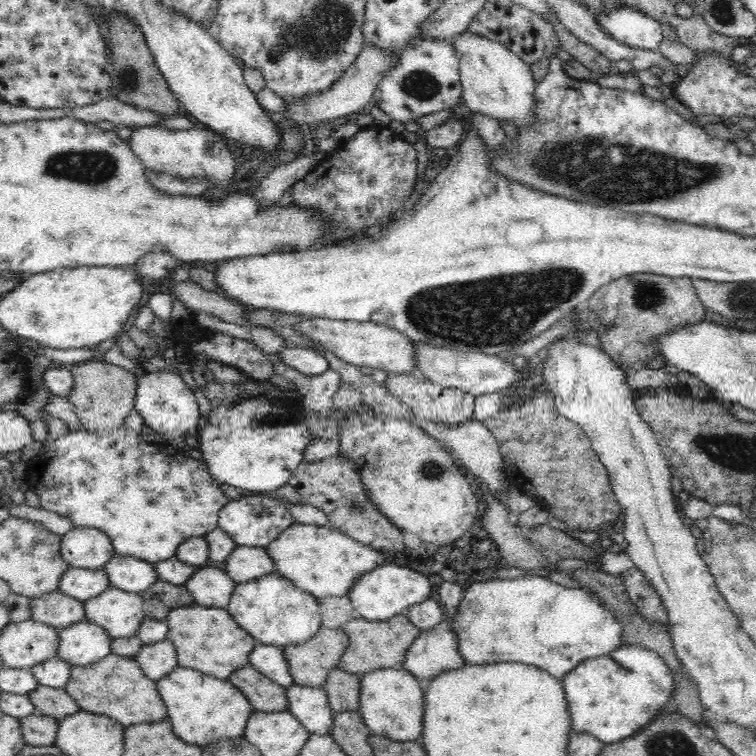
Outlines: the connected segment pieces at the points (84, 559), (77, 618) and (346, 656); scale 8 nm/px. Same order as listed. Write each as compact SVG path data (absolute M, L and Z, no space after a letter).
M74 527L61 540L61 555L70 567L100 569L115 554L110 537L96 528Z
M59 590L31 598L29 601L32 612L30 618L52 625L52 628L63 629L86 620L83 601L76 600L76 597L68 596Z
M406 614L383 621L369 621L362 617L349 620L341 629L348 635L348 648L340 657L337 668L344 672L368 674L380 669L397 668L403 663L407 648L420 634L421 629L411 623Z

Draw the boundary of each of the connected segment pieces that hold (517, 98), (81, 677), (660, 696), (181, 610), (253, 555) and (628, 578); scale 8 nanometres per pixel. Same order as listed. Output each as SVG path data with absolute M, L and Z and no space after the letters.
M467 30L452 37L452 46L460 59L462 97L471 112L495 118L501 124L513 122L518 129L532 120L532 94L537 82L530 65L503 44Z
M110 653L94 664L71 666L70 678L64 687L66 692L80 704L81 710L112 716L124 726L140 722L158 722L166 718L166 706L160 698L156 681L143 673L143 669L134 658Z
M609 655L583 660L560 680L568 701L568 712L571 716L572 730L587 732L598 740L607 743L620 742L632 737L634 732L644 730L647 724L662 710L673 710L672 700L675 694L675 681L671 674L666 674L662 682L652 680L647 674L636 674L622 668Z
M198 604L176 607L164 621L169 628L167 639L174 643L177 650L178 664L222 680L227 679L236 669L247 665L251 652L258 644L223 608Z
M237 546L226 561L226 571L236 583L245 583L276 572L267 547Z
M634 565L630 570L621 574L626 592L634 606L640 610L648 622L661 622L666 630L669 630L669 618L666 618L666 610L657 594L656 588L648 582L644 573Z

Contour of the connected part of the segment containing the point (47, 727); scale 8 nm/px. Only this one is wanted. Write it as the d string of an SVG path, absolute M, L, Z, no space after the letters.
M34 712L19 721L21 735L27 745L39 747L55 744L59 719Z

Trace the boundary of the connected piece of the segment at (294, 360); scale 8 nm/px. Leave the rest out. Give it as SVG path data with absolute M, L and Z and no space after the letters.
M284 346L278 353L278 359L304 375L320 375L330 369L330 364L324 356L308 348Z

